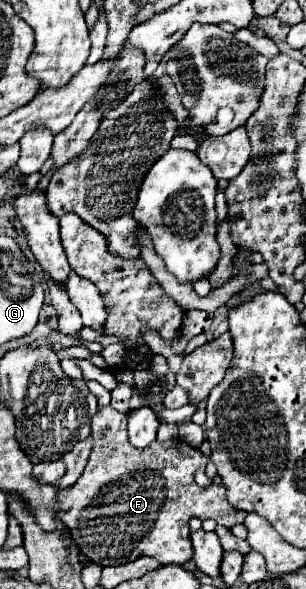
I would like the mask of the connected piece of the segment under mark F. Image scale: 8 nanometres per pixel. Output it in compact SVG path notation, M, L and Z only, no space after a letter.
M105 406L93 416L91 434L95 440L91 458L75 482L67 490L57 490L59 514L67 524L79 550L101 566L123 566L129 560L151 556L161 564L185 564L193 558L189 538L189 518L217 520L232 528L243 522L247 512L227 502L223 484L199 488L193 480L195 470L207 464L207 458L175 438L167 442L151 442L147 450L139 450L127 440L127 416Z

